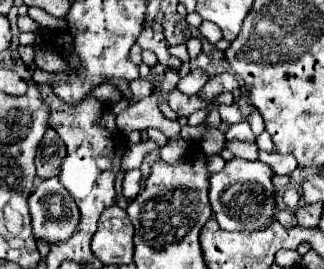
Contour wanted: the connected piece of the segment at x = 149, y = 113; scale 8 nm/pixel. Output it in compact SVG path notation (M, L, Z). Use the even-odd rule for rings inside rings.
M154 94L146 96L144 100L132 104L130 108L126 108L124 112L118 114L116 124L118 129L126 135L135 130L156 128L168 139L177 138L181 130L181 126L177 121L169 120L160 112L158 98Z

